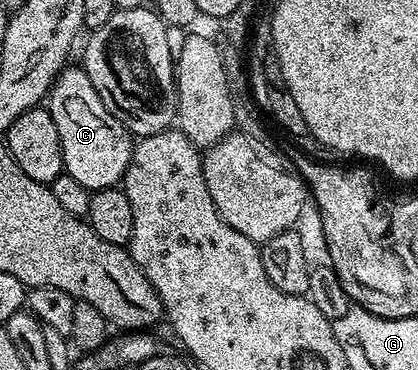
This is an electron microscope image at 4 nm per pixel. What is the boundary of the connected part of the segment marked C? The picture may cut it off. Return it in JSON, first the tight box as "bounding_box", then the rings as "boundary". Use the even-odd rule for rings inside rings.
{"bounding_box":[47,67,135,191],"boundary":[[[84,67],[62,69],[47,94],[47,108],[59,131],[64,172],[91,191],[120,186],[131,163],[135,141],[123,123],[105,110]]]}

